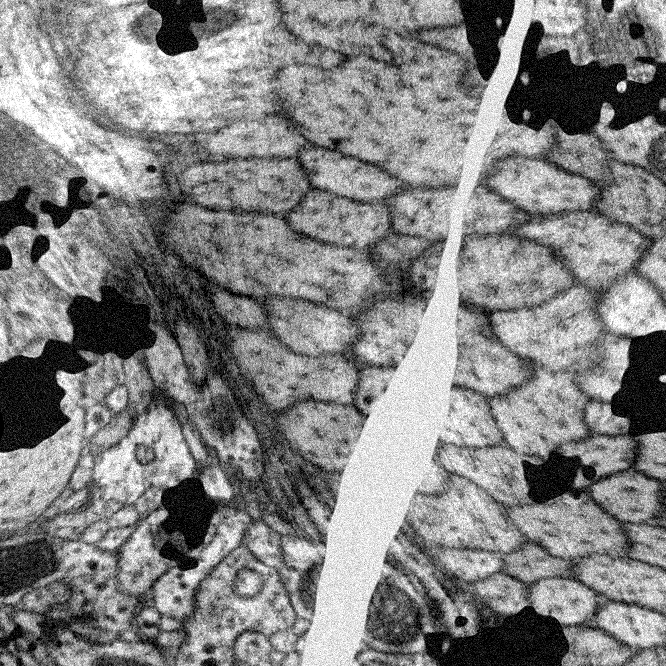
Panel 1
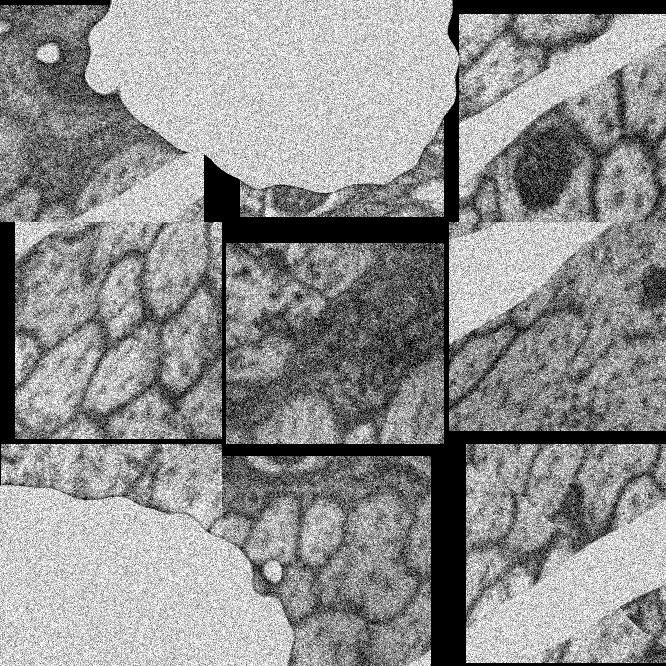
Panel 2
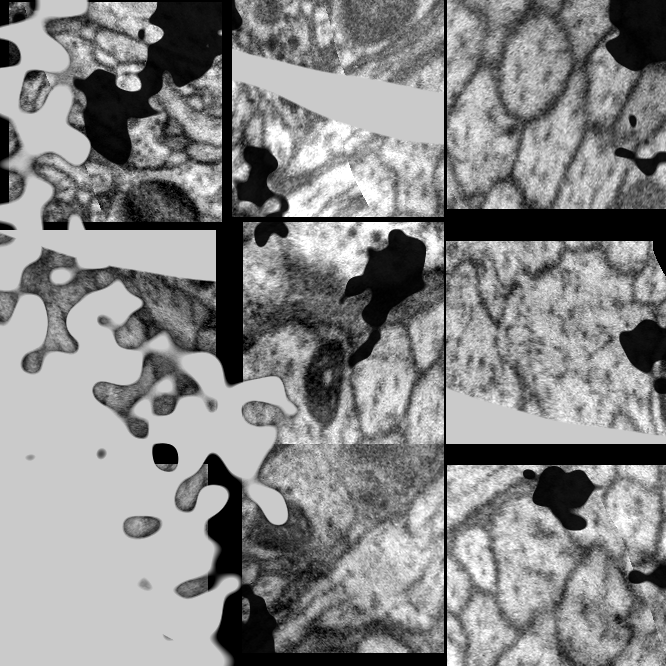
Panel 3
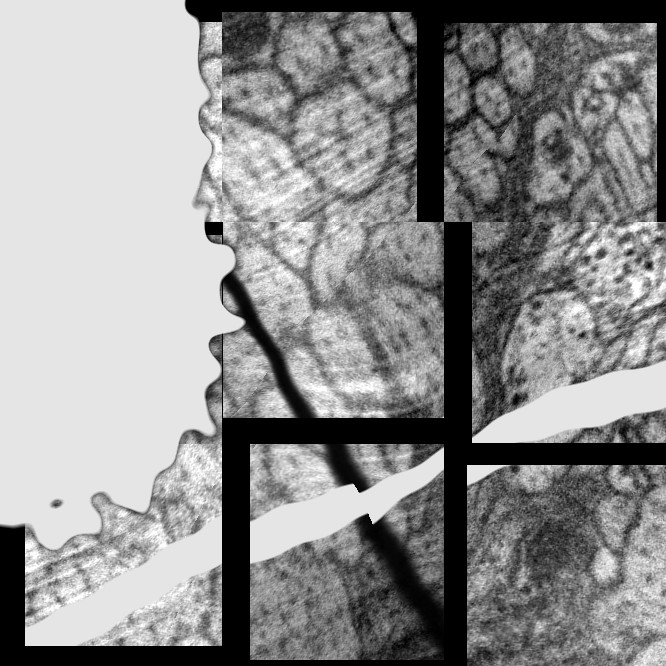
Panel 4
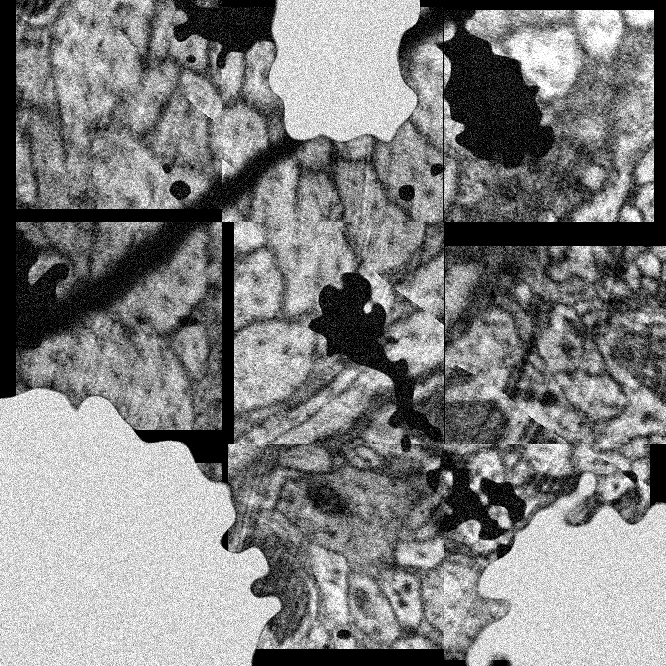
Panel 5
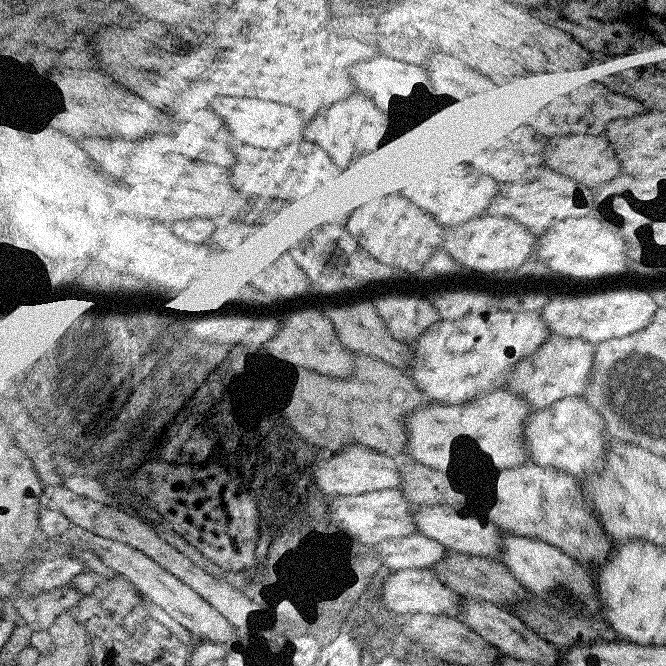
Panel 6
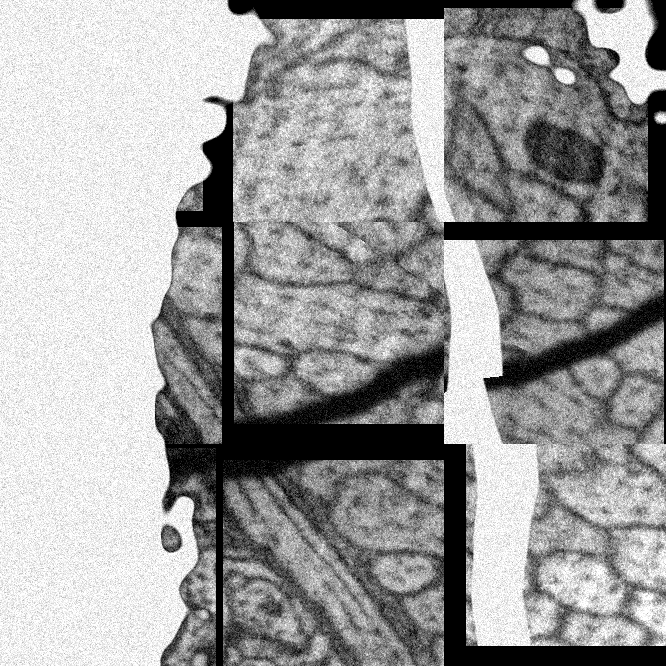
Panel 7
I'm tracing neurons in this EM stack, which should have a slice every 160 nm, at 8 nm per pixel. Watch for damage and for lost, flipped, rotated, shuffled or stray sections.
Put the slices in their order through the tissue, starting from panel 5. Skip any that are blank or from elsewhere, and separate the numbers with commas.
5, 7, 3, 1, 2, 4, 6

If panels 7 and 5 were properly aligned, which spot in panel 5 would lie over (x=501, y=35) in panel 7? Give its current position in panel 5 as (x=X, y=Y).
(x=59, y=131)

